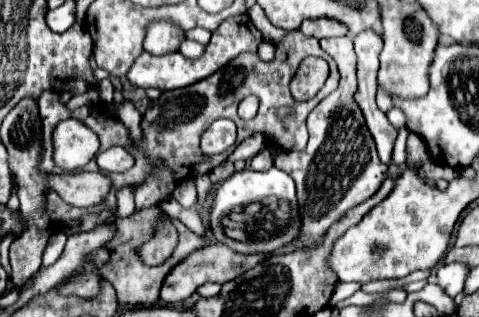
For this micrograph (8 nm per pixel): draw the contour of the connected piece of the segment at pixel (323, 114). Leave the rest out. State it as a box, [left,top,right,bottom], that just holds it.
[274,37,388,245]

